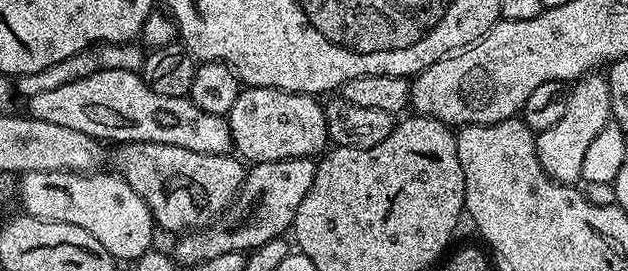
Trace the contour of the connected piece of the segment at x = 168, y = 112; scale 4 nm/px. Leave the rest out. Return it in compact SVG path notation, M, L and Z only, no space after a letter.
M96 70L51 92L35 92L35 96L28 98L27 106L28 117L75 128L75 132L83 132L105 144L175 144L175 148L208 154L226 153L233 144L228 121L222 115L203 112L188 97L159 96L135 70Z

